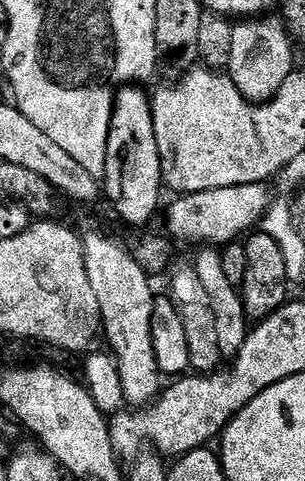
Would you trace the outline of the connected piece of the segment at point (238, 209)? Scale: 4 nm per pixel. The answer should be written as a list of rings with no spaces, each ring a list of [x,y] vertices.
[[[252,183],[251,185],[207,189],[174,198],[174,203],[169,207],[170,232],[168,231],[168,234],[178,244],[181,242],[197,243],[196,245],[224,245],[234,242],[238,237],[252,232],[256,228],[253,226],[261,218],[261,222],[266,218],[270,210],[268,209],[269,191],[267,188],[265,183]]]

